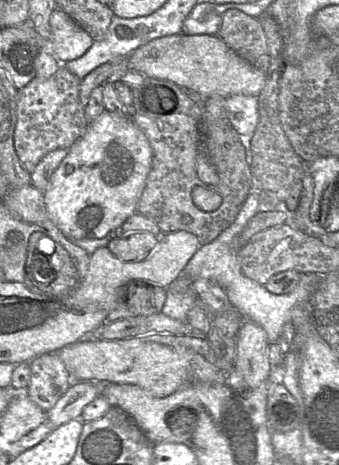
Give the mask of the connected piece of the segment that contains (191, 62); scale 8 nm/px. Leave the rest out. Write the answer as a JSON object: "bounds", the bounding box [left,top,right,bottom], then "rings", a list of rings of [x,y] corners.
{"bounds":[79,34,267,107],"rings":[[[174,34],[162,36],[140,46],[121,59],[103,64],[87,74],[80,83],[79,101],[82,107],[86,107],[91,91],[107,82],[121,80],[121,77],[129,71],[139,71],[147,77],[169,80],[178,86],[184,86],[194,93],[205,96],[220,95],[229,97],[233,94],[245,94],[258,97],[267,81],[267,74],[253,66],[242,56],[231,49],[222,39],[209,34]]]}

